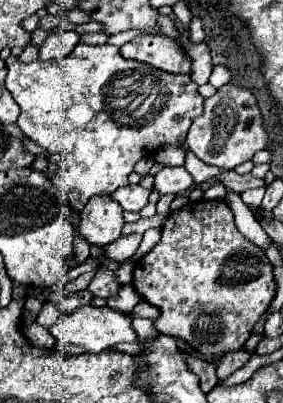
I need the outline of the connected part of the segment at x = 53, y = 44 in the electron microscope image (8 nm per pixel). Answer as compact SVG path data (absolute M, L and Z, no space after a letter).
M52 31L40 47L40 59L62 59L66 57L80 41L80 35L74 31Z

